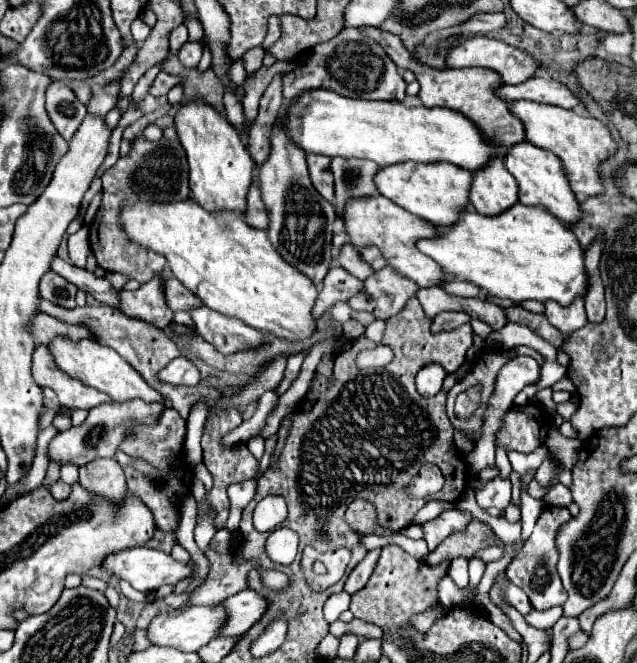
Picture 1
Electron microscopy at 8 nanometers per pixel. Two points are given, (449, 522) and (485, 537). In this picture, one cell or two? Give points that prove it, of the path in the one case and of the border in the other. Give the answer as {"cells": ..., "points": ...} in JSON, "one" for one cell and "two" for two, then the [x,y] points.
{"cells":"two","points":[[430,552],[433,552],[439,543],[442,543],[449,535],[465,530],[467,525],[474,519]]}

